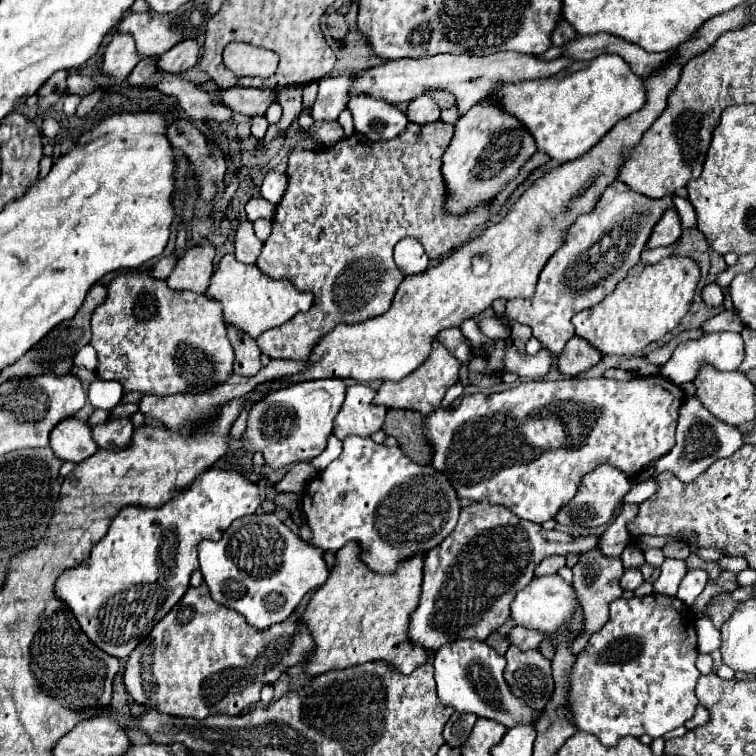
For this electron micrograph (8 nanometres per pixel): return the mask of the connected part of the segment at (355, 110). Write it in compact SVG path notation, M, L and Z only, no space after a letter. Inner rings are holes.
M356 95L348 101L346 109L352 113L356 131L370 141L394 139L408 125L406 113L372 95Z

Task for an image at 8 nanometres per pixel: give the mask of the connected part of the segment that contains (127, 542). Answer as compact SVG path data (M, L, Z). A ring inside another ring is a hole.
M208 469L206 473L202 473L198 479L196 479L196 483L188 489L188 491L184 491L184 493L178 493L172 501L168 501L166 505L162 505L162 507L156 507L156 509L142 509L142 507L124 507L122 511L120 511L120 515L112 521L112 525L110 525L110 531L106 533L106 537L100 541L100 543L96 543L96 547L92 549L92 555L90 555L90 559L86 559L82 565L78 565L78 567L74 567L74 569L68 569L68 571L64 571L60 577L58 577L58 581L56 581L56 597L60 597L66 605L68 605L68 609L74 613L74 617L76 617L76 621L78 621L78 625L82 627L82 631L94 641L94 645L96 647L100 647L102 651L106 651L106 653L110 653L112 657L118 657L118 659L126 659L134 649L136 649L136 645L152 631L152 627L182 599L182 593L186 593L188 591L188 585L190 585L190 575L198 569L198 559L196 559L196 545L200 543L200 541L204 541L204 539L209 539L212 541L218 541L222 535L224 535L224 531L230 527L230 523L234 521L234 519L238 519L238 517L244 517L244 515L250 515L250 513L254 513L258 507L260 507L260 503L262 503L262 497L260 497L260 491L258 491L258 485L254 485L252 481L248 481L246 479L246 475L242 475L242 473L238 473L238 471L232 471L232 469Z

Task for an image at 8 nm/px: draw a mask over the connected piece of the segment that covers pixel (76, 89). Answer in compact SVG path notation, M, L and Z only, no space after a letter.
M70 73L70 77L68 77L68 93L72 93L72 95L78 95L78 97L84 97L84 95L88 95L92 89L94 89L94 81L90 79L90 77L84 77L84 75L80 75L80 73Z

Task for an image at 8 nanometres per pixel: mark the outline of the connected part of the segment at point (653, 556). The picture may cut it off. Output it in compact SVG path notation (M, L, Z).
M654 547L644 549L644 557L646 557L646 563L650 563L654 567L660 567L664 563L664 559L666 559L664 553L662 553L662 549L654 549Z

